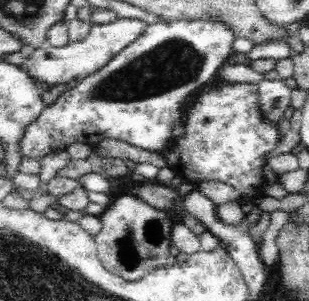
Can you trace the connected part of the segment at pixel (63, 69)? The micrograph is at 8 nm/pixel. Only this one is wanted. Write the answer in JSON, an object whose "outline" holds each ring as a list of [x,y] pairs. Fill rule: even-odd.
{"outline":[[[116,18],[107,24],[93,24],[84,41],[70,42],[64,47],[52,47],[45,42],[39,48],[32,49],[22,68],[41,87],[53,87],[59,83],[68,83],[71,79],[81,80],[101,69],[111,57],[117,56],[133,43],[147,26],[145,21],[137,18]]]}

